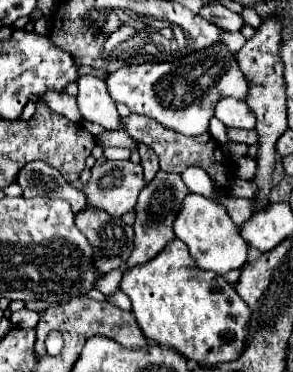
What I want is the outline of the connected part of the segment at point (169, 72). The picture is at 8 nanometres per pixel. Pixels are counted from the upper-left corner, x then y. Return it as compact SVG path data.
M219 41L217 45L209 45L209 49L201 49L201 53L189 53L189 57L181 57L171 63L125 65L107 77L107 87L111 97L117 103L125 103L131 109L131 113L151 117L167 129L179 131L183 135L203 135L209 129L209 119L215 115L217 101L225 97L245 99L249 91L249 79L241 73L237 57L231 55L229 47L223 41Z

